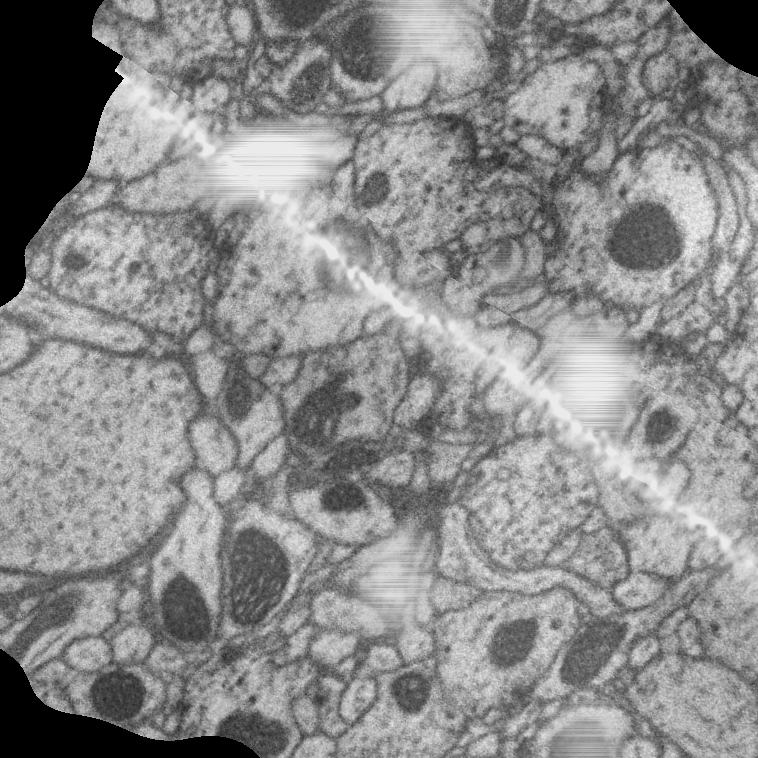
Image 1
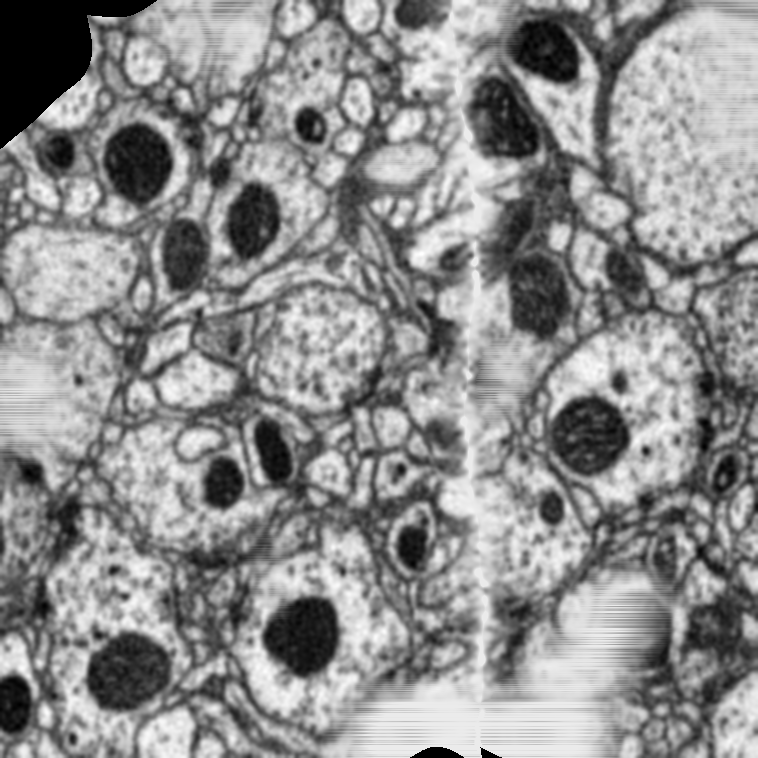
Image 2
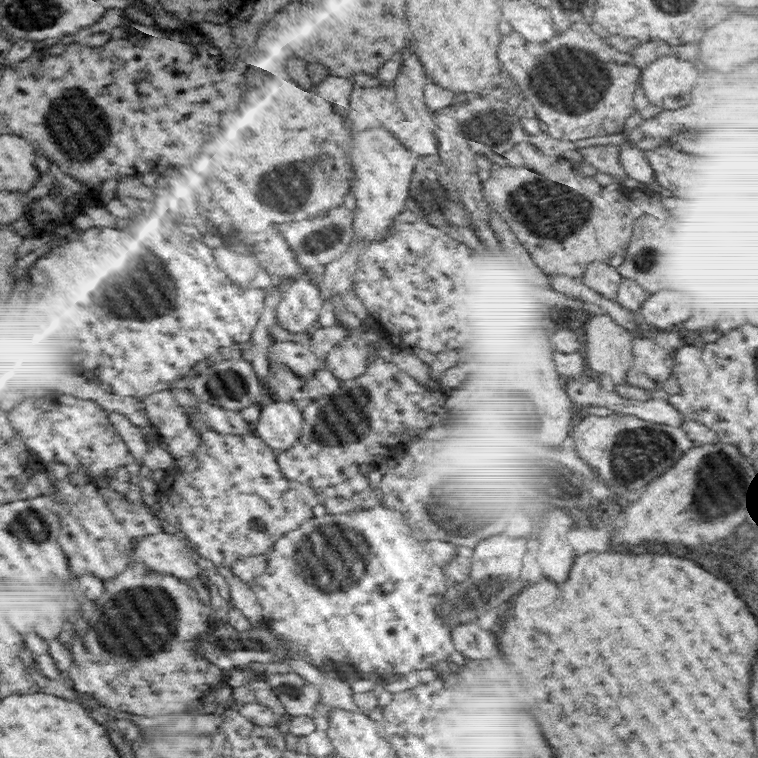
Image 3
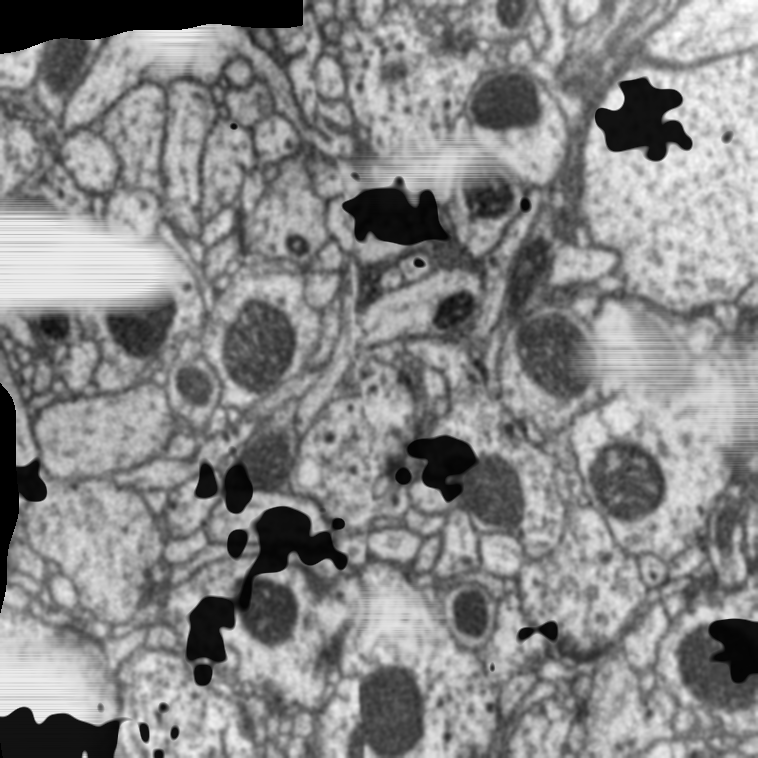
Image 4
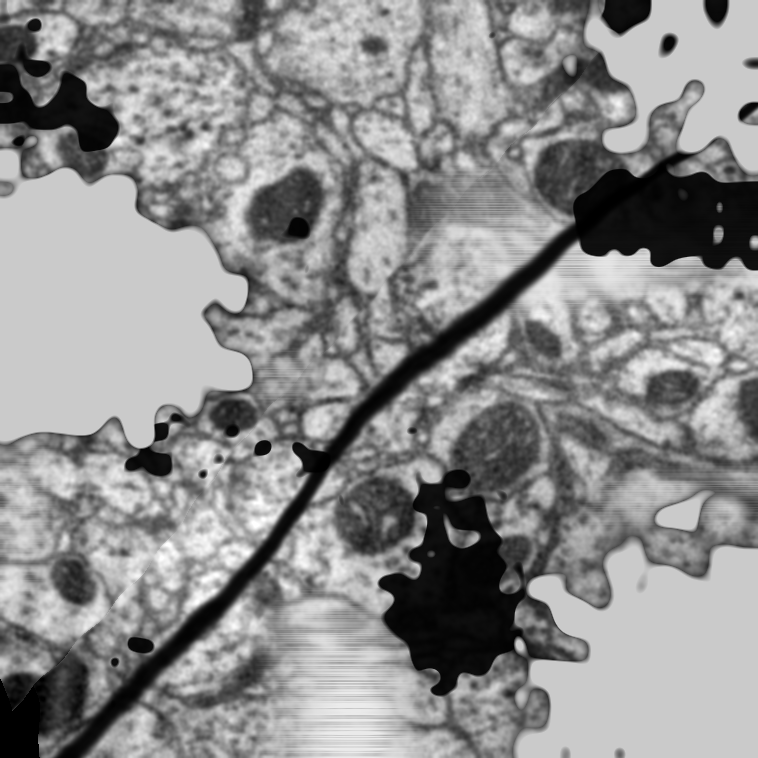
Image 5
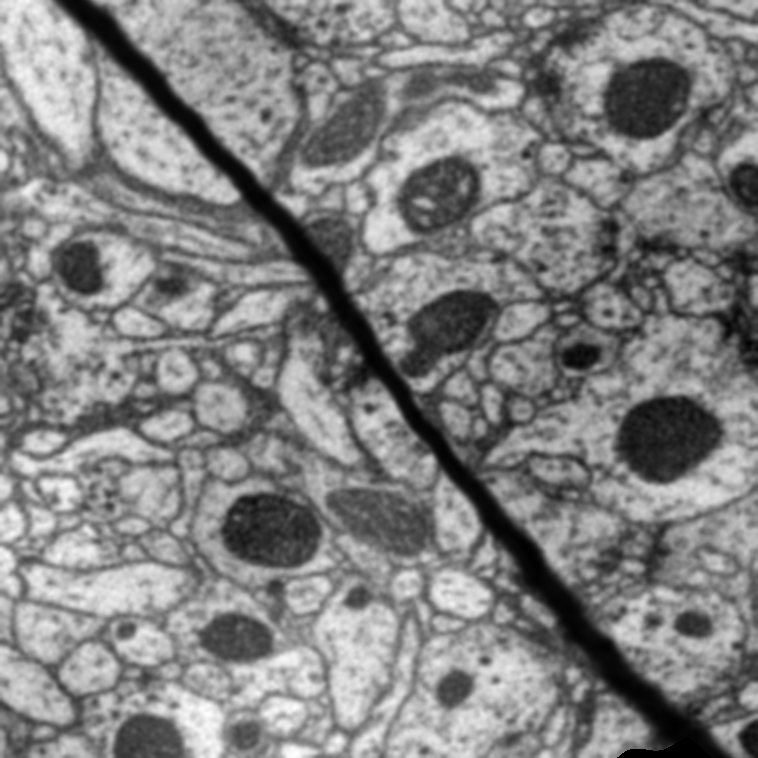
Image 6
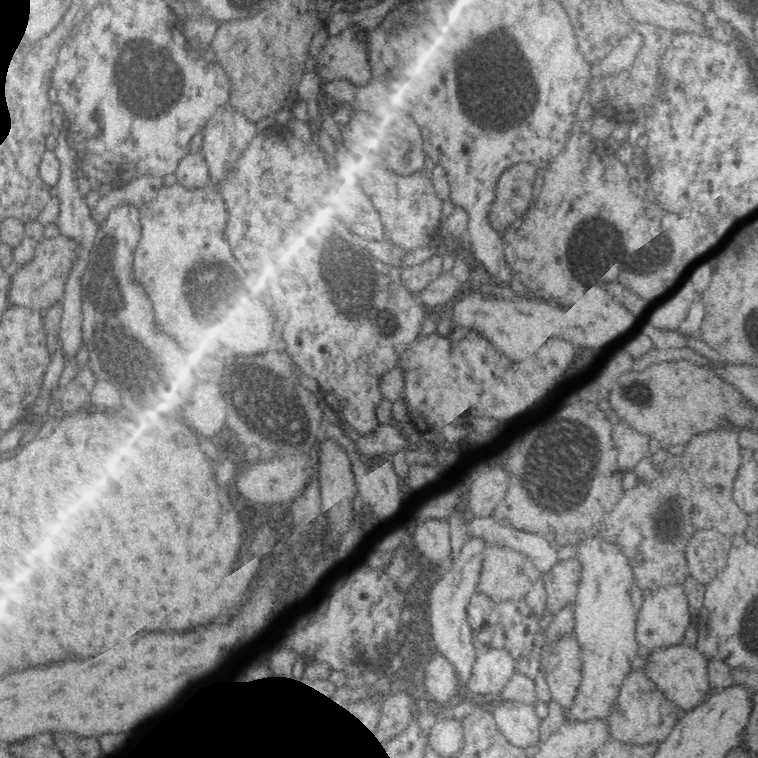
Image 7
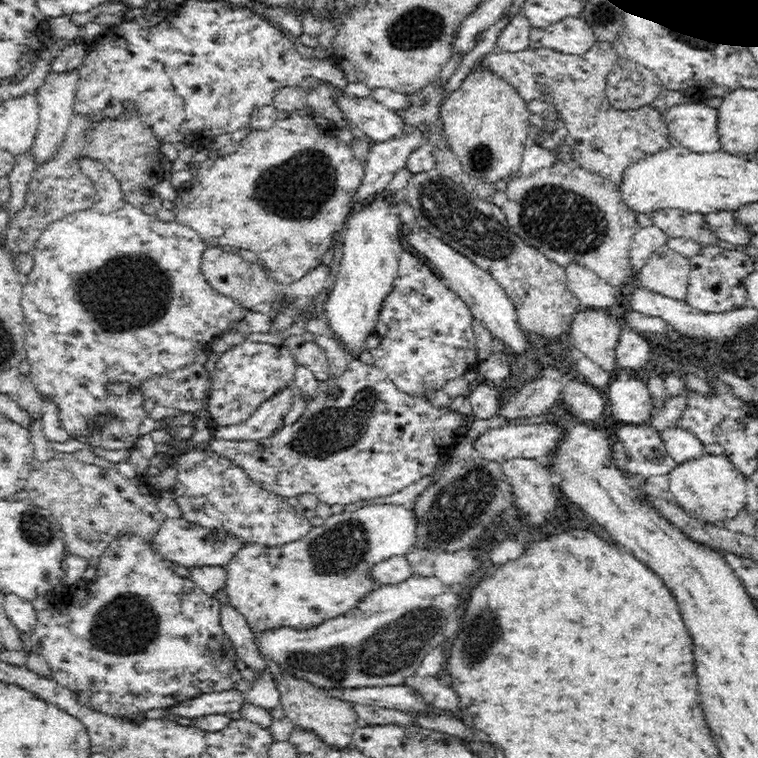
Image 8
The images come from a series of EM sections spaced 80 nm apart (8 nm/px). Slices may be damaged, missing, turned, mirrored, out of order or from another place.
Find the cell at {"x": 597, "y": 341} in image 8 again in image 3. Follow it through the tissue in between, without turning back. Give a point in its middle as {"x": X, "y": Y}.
{"x": 609, "y": 347}

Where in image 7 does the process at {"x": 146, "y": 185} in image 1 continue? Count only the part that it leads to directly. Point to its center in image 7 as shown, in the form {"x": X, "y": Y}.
{"x": 40, "y": 286}

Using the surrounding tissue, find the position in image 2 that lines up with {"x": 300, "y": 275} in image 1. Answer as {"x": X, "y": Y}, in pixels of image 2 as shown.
{"x": 629, "y": 397}

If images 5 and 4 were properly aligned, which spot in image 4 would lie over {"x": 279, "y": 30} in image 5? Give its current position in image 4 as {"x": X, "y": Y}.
{"x": 89, "y": 615}

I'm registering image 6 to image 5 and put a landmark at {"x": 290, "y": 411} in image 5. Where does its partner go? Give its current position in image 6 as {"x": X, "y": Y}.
{"x": 549, "y": 328}

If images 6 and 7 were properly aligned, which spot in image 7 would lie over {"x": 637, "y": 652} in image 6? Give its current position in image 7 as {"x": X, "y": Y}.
{"x": 700, "y": 136}

